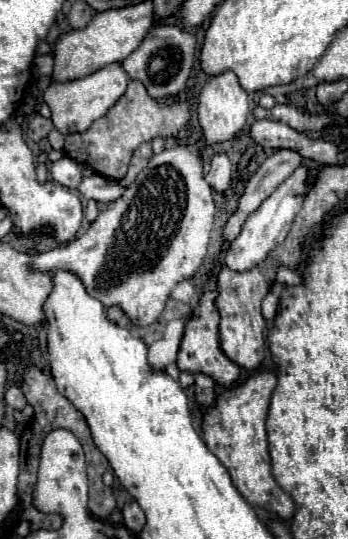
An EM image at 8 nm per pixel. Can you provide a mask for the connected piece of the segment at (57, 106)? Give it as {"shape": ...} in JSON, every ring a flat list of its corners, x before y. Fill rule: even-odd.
{"shape":[[111,63,87,77,81,79,73,79,73,81,53,81,47,91,45,91,45,103,51,109,51,121,53,125,63,131,63,133,71,133,71,131,87,131,87,127,103,117,115,103,117,99,125,93,127,85,129,85,129,75,127,71,119,65,119,63]]}

